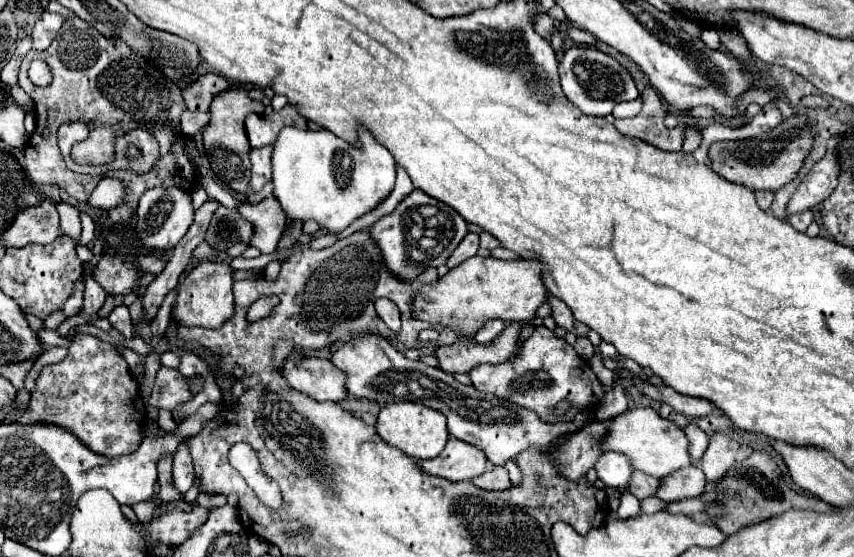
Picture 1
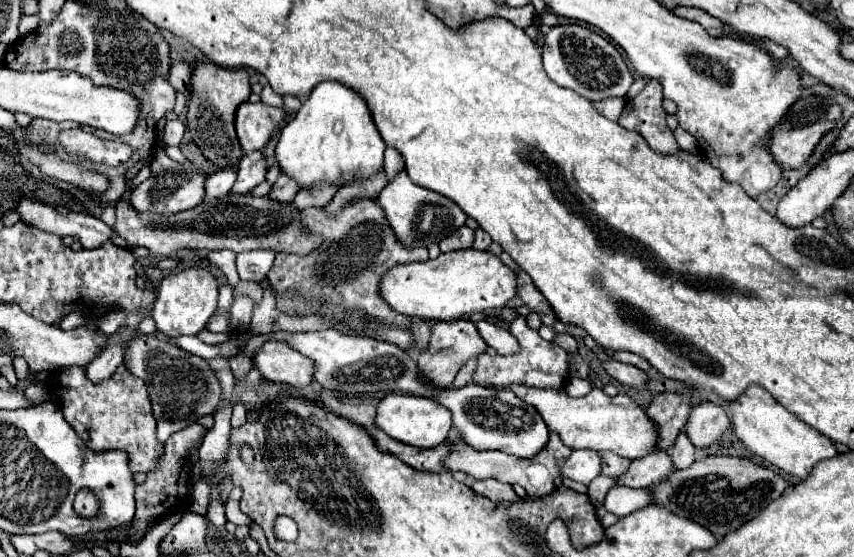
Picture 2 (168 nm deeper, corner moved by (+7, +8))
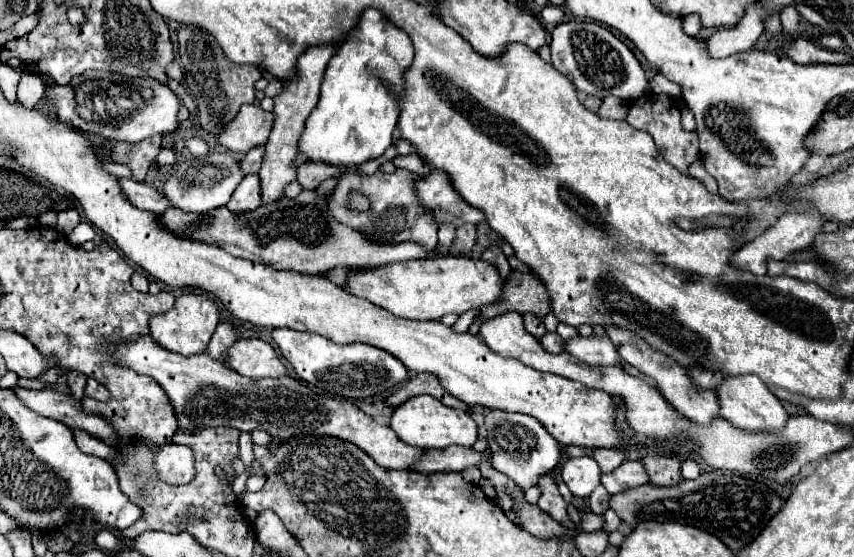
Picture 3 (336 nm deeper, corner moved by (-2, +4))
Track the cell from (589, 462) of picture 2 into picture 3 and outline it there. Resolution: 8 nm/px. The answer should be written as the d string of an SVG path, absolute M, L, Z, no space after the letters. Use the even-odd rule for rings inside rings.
M593 457L567 459L561 469L561 477L575 497L585 499L601 483L601 467L595 463Z

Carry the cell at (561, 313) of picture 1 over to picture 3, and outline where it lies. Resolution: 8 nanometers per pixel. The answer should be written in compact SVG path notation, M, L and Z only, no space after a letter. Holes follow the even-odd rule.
M513 269L511 271L511 279L507 279L505 289L503 289L503 297L499 301L495 301L489 307L481 309L481 319L475 319L473 325L469 327L471 335L477 335L479 325L485 319L497 317L501 313L507 311L517 311L517 313L533 313L539 321L543 321L549 313L549 295L543 287L543 283L533 275L533 273L523 273Z

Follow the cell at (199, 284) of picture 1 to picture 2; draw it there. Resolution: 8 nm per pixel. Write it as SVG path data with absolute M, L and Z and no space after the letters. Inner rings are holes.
M190 267L176 275L168 275L158 289L158 299L152 309L152 319L156 323L156 331L168 337L182 335L198 335L206 329L208 319L214 315L218 307L218 283L206 269Z

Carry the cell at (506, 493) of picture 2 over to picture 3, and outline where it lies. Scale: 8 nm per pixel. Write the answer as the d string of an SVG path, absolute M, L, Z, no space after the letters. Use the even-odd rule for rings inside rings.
M513 487L513 511L519 517L521 527L539 539L569 535L569 531L563 525L555 523L555 519L551 519L551 515L541 511L537 505L527 503L525 495L519 487Z

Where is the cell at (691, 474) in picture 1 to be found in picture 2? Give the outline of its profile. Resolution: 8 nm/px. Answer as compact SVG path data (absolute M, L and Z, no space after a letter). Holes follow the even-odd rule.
M654 451L650 455L644 455L640 459L634 459L628 467L628 471L620 477L616 477L616 485L626 487L650 487L650 483L662 481L666 475L674 471L674 465L670 463L670 457L662 451Z

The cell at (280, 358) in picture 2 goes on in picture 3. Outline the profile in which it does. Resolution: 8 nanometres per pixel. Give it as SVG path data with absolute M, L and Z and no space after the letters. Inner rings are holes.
M239 339L229 351L231 369L245 377L283 377L287 369L279 353L261 339Z

